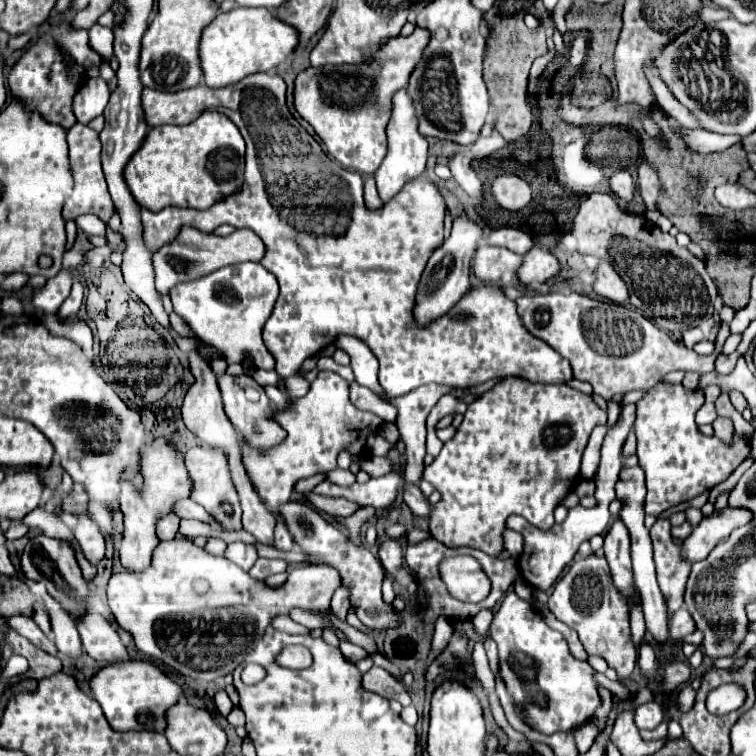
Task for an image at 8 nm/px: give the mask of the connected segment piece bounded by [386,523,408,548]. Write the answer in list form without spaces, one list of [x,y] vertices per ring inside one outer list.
[[[397,523],[387,528],[386,531],[391,538],[400,540],[405,548],[405,546],[407,545],[407,535],[408,535],[408,527],[406,525]]]

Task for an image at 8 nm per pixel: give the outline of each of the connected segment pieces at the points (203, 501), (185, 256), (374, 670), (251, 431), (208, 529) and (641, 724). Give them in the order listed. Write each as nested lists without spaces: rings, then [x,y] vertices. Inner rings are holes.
[[[194,446],[186,452],[186,468],[190,472],[190,478],[194,482],[194,490],[192,490],[192,500],[198,502],[200,506],[204,506],[214,518],[220,520],[220,524],[226,530],[240,530],[240,518],[242,518],[242,508],[240,508],[240,500],[238,500],[238,492],[236,486],[232,482],[230,476],[230,468],[228,468],[228,456],[224,456],[224,452],[220,448],[210,448],[210,446]]]
[[[182,226],[180,234],[168,242],[168,246],[160,248],[152,260],[154,260],[154,272],[156,272],[156,290],[166,296],[170,294],[172,286],[178,286],[180,282],[194,282],[198,278],[208,276],[214,270],[220,270],[230,264],[240,262],[260,262],[264,256],[264,244],[252,230],[236,230],[230,236],[222,238],[216,234],[204,234],[196,228]]]
[[[372,666],[372,668],[364,674],[362,686],[364,686],[366,690],[370,690],[370,692],[376,692],[376,694],[384,696],[384,698],[394,698],[394,700],[398,700],[402,706],[408,706],[408,704],[412,702],[412,700],[410,700],[410,694],[408,694],[406,688],[404,688],[404,684],[398,682],[398,680],[394,680],[394,678],[392,678],[384,668],[380,668],[380,666]]]
[[[222,374],[218,376],[218,386],[222,392],[222,400],[224,400],[224,410],[230,418],[230,422],[240,428],[240,432],[244,434],[244,438],[258,448],[270,448],[276,446],[278,442],[284,440],[284,430],[280,426],[276,426],[276,422],[272,422],[272,412],[274,408],[270,406],[268,396],[264,394],[264,388],[248,374],[242,376],[228,376]]]
[[[181,519],[179,532],[187,537],[208,536],[213,535],[220,537],[220,528],[213,529],[212,526],[198,520]]]
[[[646,702],[636,708],[636,726],[640,730],[654,730],[662,722],[662,706],[658,702]]]

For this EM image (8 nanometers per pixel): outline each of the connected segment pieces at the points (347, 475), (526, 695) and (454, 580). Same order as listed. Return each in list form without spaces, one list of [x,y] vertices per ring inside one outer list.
[[[336,468],[325,475],[329,481],[341,486],[349,486],[356,481],[356,475],[349,470],[343,470],[340,468]]]
[[[506,594],[500,610],[494,616],[492,634],[500,654],[500,674],[514,702],[526,704],[526,722],[542,732],[568,732],[594,718],[602,698],[596,690],[594,668],[570,654],[564,636],[552,630],[542,616],[520,598]]]
[[[454,556],[440,564],[450,594],[462,602],[480,602],[490,592],[490,580],[472,556]]]

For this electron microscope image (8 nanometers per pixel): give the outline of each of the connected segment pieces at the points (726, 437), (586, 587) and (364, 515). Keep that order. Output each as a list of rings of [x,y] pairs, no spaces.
[[[718,417],[718,419],[712,423],[712,426],[715,436],[720,438],[725,444],[729,444],[731,442],[735,431],[731,419],[726,417]]]
[[[594,554],[582,562],[574,562],[570,570],[554,584],[548,608],[560,622],[578,632],[588,654],[604,658],[608,666],[616,670],[618,680],[628,682],[637,664],[638,649],[630,636],[628,606],[612,584],[606,558]]]
[[[360,506],[352,516],[340,518],[340,524],[346,526],[352,543],[357,546],[364,545],[365,541],[362,527],[370,518],[372,518],[372,516],[374,516],[374,514],[376,514],[376,508],[374,508],[374,506]]]

